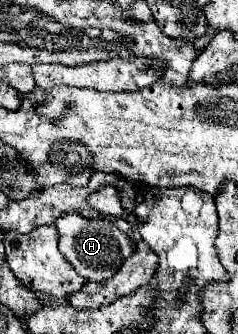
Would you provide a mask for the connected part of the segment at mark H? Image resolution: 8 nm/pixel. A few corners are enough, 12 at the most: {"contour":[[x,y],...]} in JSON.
{"contour":[[60,216],[60,250],[104,282],[136,250],[106,218]]}

